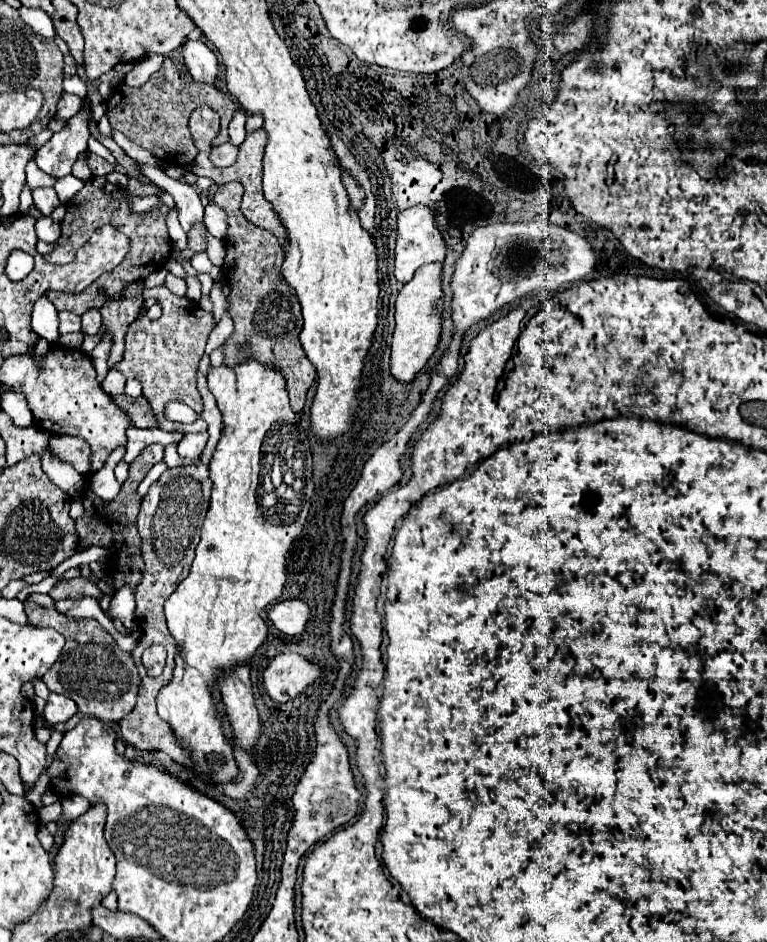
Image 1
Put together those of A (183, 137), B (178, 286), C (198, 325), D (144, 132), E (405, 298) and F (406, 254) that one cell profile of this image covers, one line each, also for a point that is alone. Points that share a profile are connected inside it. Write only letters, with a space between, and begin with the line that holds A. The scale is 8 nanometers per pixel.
A D
B
C
E
F

